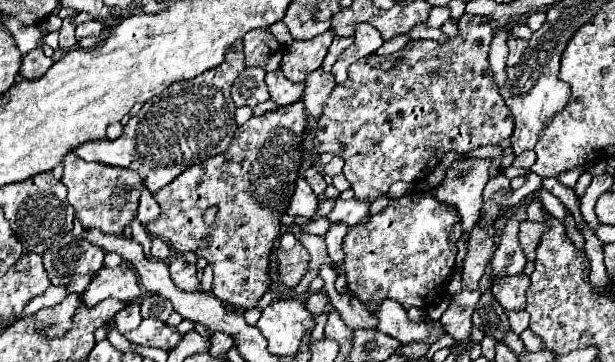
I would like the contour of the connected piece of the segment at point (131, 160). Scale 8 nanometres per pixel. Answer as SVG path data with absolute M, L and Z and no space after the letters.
M233 46L227 48L225 60L217 68L211 68L211 70L203 72L201 76L195 76L187 82L177 82L177 84L169 86L167 90L163 90L163 94L145 102L145 106L139 110L139 114L133 116L129 120L129 124L125 126L121 138L117 138L113 142L111 140L85 142L85 144L77 146L73 152L85 162L99 162L99 164L105 164L105 166L135 170L141 176L143 184L147 184L149 192L155 192L155 190L163 188L165 184L173 182L189 166L201 162L201 160L207 160L211 156L217 156L217 154L227 150L227 146L233 138L233 132L237 130L235 104L231 100L229 90L231 90L235 78L245 70L245 60L243 58L245 58L243 52L237 52Z

